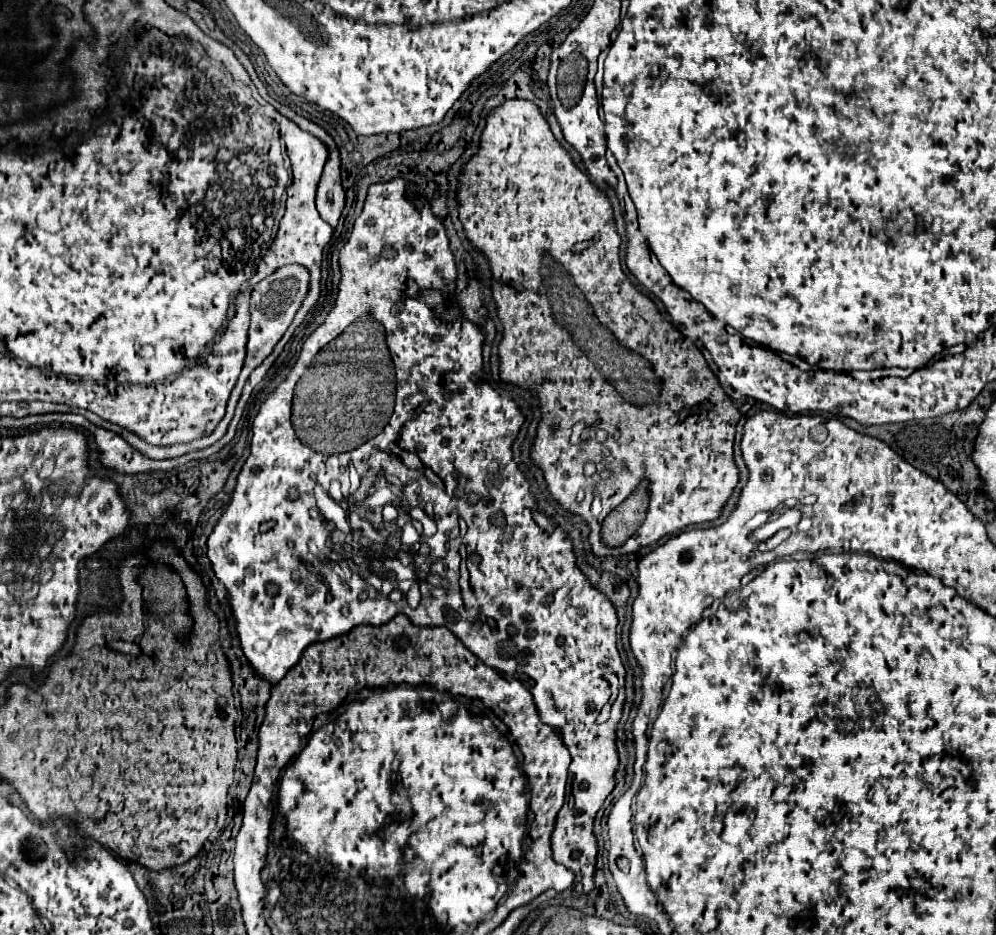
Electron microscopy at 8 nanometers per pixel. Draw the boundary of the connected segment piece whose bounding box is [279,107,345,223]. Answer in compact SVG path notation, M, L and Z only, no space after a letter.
M281 107L279 109L283 115L287 115L291 121L295 121L303 131L315 135L317 139L321 139L329 151L329 159L325 163L325 169L323 169L323 175L321 175L321 181L317 185L317 195L315 195L315 205L317 205L317 211L319 215L327 221L327 223L337 223L339 221L339 215L345 207L345 193L343 193L343 187L341 187L341 159L339 159L339 151L337 151L337 145L335 141L319 127L315 125L313 121L305 119L305 117L299 117L295 111L291 111L289 107Z

